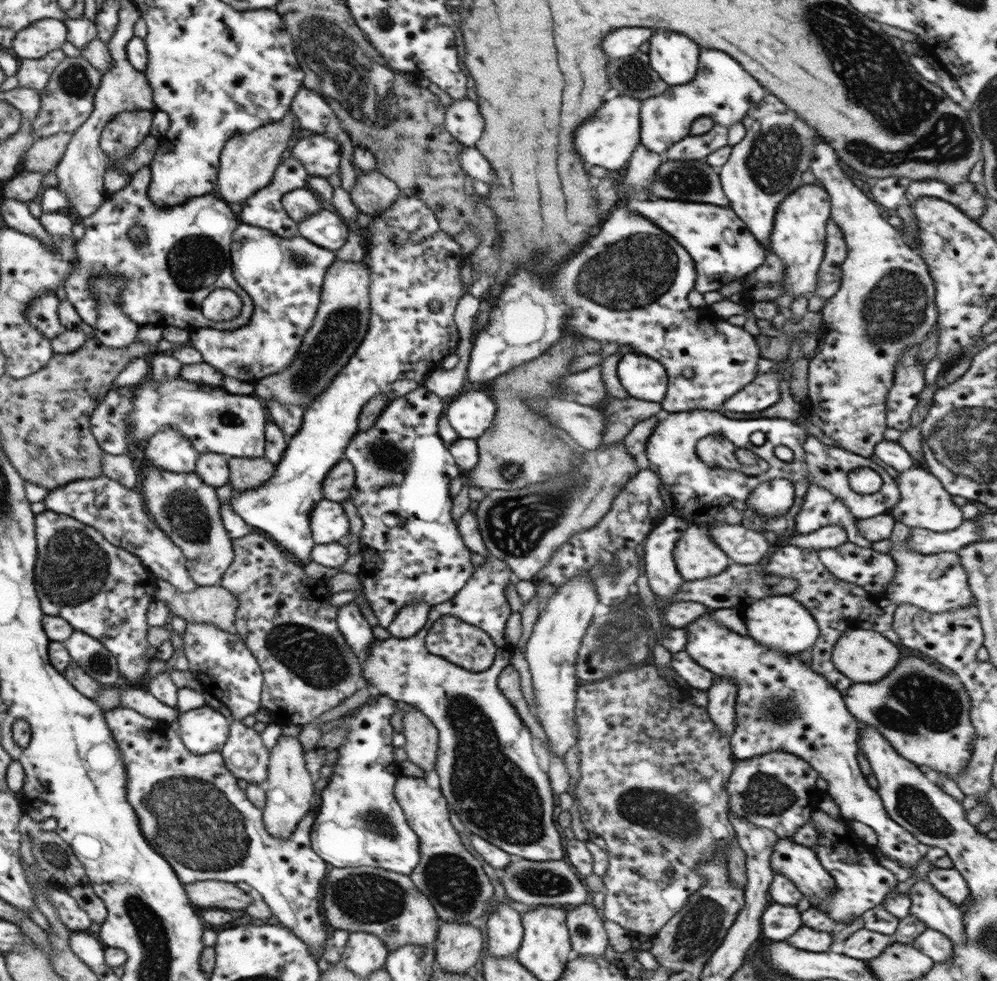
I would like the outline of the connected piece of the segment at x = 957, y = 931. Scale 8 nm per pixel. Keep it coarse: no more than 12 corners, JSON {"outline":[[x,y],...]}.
{"outline":[[928,878],[907,895],[910,915],[945,934],[965,941],[960,906],[948,901]]}

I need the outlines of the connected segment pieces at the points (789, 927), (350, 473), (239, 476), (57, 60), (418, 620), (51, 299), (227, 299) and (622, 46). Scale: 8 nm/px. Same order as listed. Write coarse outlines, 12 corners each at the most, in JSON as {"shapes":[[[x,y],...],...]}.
{"shapes":[[[775,903],[762,916],[762,934],[787,940],[802,925],[794,906]],[[346,459],[324,479],[323,499],[342,503],[355,483],[355,468]],[[228,457],[229,483],[248,491],[273,477],[277,464]],[[53,50],[39,59],[20,60],[22,88],[40,91],[68,56]],[[405,606],[388,625],[391,637],[416,636],[424,628],[431,606]],[[44,291],[27,306],[28,322],[48,340],[65,327],[59,300]],[[216,289],[203,301],[208,319],[240,317],[243,300],[234,290]],[[622,28],[604,38],[608,58],[632,56],[650,28]]]}

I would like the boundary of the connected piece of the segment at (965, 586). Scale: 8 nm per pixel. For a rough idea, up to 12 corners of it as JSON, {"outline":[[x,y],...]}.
{"outline":[[896,523],[889,555],[896,570],[885,598],[940,615],[973,604],[955,552],[907,547]]}

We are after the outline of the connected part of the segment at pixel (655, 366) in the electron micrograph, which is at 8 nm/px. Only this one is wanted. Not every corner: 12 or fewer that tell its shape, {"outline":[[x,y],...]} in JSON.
{"outline":[[628,353],[617,376],[630,397],[660,403],[666,370]]}

